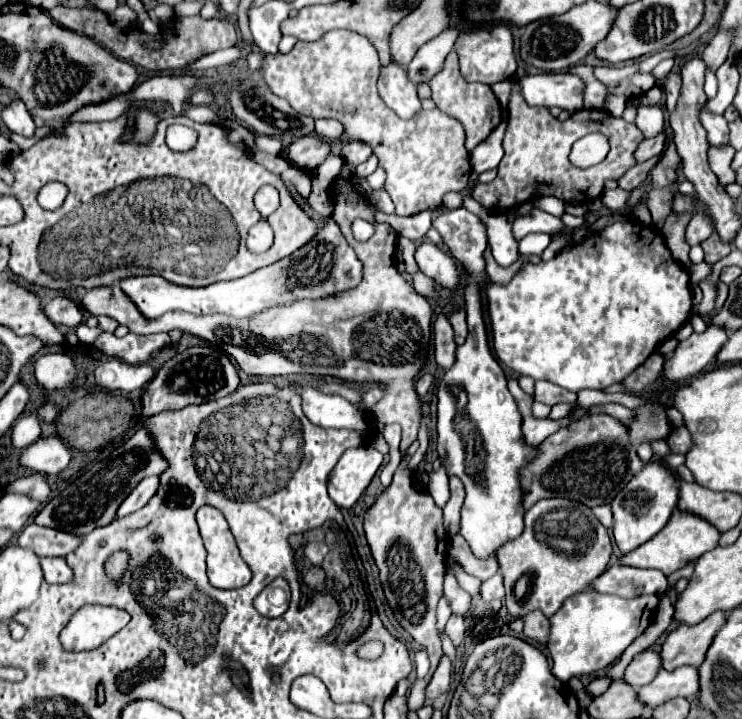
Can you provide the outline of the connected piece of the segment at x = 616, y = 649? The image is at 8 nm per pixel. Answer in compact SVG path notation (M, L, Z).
M591 588L583 594L567 598L559 612L549 620L549 652L553 658L553 676L561 682L567 682L573 676L597 674L613 666L621 658L625 648L651 626L657 612L657 604L657 596L639 596L627 600L595 592Z

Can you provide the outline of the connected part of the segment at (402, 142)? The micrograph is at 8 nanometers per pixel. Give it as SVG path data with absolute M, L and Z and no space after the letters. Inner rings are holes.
M331 30L323 38L315 42L299 42L289 54L263 54L263 64L257 70L267 88L279 96L285 98L299 114L311 116L311 118L333 118L339 120L345 128L345 136L349 140L365 142L373 148L375 156L379 158L379 166L387 172L385 190L389 192L395 212L399 216L413 216L417 212L429 210L429 208L441 208L441 198L451 190L465 190L469 184L471 164L469 164L469 152L465 150L465 132L459 120L453 116L447 116L445 112L439 112L439 108L433 110L421 110L415 120L403 120L391 112L391 108L385 106L385 102L379 98L375 88L375 78L379 72L379 64L375 64L375 58L371 52L375 46L361 34L355 34L351 30ZM349 78L365 78L371 82L349 82Z

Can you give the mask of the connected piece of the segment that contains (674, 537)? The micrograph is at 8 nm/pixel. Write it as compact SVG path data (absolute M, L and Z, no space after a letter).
M675 508L675 512L671 514L671 520L667 522L667 528L663 528L663 532L655 536L655 540L649 540L647 544L641 544L639 548L635 548L635 552L621 556L621 562L635 568L655 568L655 570L661 570L665 576L669 576L671 572L681 570L689 562L697 560L707 550L715 548L719 544L719 538L721 538L721 532L715 532L715 528L707 524L707 520L699 520L697 516L687 516L685 512L679 512L679 508Z

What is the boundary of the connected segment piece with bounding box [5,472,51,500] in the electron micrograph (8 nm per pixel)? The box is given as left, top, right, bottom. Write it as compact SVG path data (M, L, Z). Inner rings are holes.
M35 472L31 476L23 476L23 478L15 480L13 486L9 486L5 492L19 492L19 494L27 494L35 500L45 500L51 492L51 486L49 486L45 474Z

